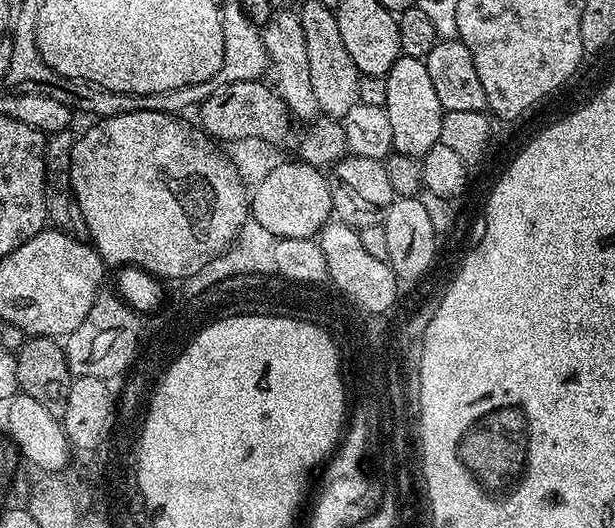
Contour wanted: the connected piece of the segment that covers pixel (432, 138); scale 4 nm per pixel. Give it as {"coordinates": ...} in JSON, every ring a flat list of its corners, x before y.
{"coordinates":[[401,54,388,71,384,109,390,114,394,133,394,149,407,156,423,158,435,144,440,143,444,107,438,102,438,93,430,82,430,73,423,60]]}

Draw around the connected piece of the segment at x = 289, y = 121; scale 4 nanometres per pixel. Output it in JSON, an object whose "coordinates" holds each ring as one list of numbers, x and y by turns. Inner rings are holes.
{"coordinates":[[263,79,243,80,230,82,214,90,214,94,210,94,210,98,206,98,198,106,199,127,217,142,254,138,264,140,273,146,280,146,280,143,291,134,294,120,282,98,277,95,275,87,264,83]]}

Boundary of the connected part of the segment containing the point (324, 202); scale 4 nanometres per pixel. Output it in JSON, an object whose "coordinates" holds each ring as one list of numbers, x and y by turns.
{"coordinates":[[299,158,279,162,274,170,255,185,250,192,250,216,277,238,313,239,325,224,332,211,332,185,321,169,306,164]]}

